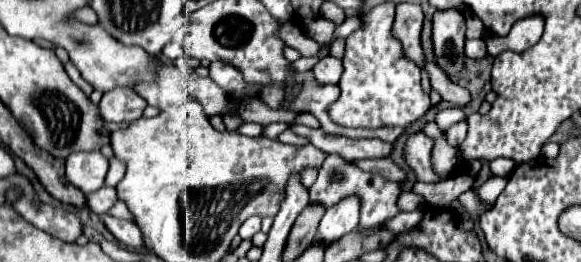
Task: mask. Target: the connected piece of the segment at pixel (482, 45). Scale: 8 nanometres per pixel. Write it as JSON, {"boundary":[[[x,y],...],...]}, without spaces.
{"boundary":[[[470,39],[466,40],[466,47],[464,53],[468,59],[482,59],[488,55],[486,51],[486,41],[484,39]]]}

